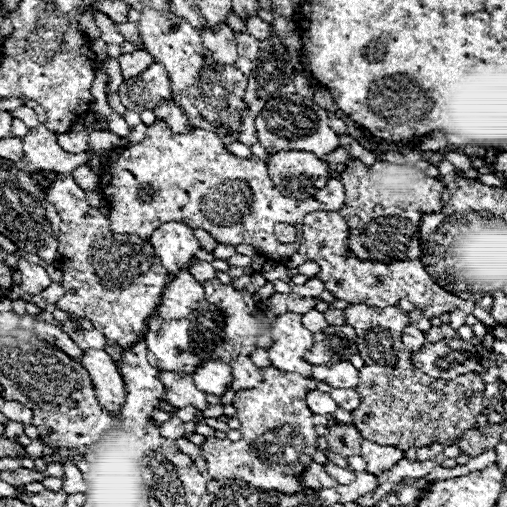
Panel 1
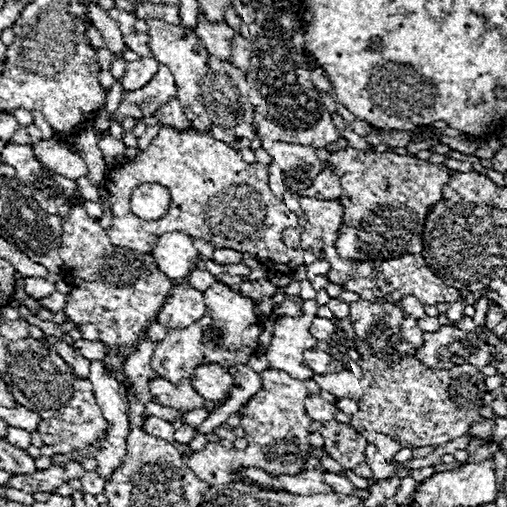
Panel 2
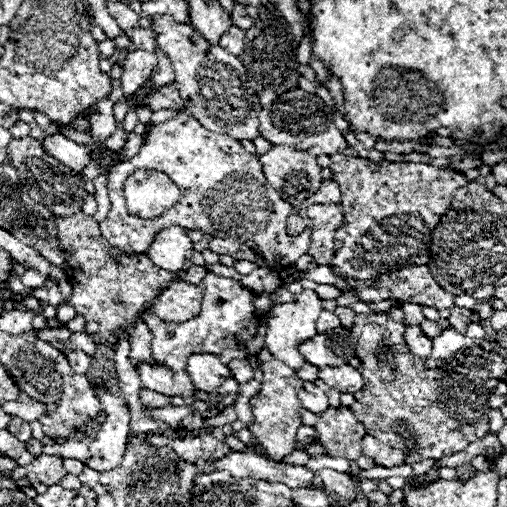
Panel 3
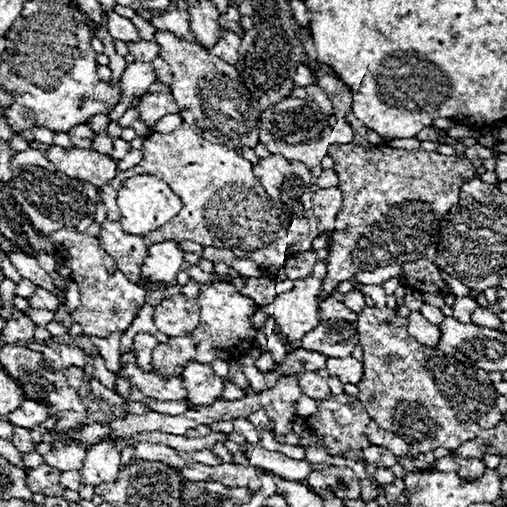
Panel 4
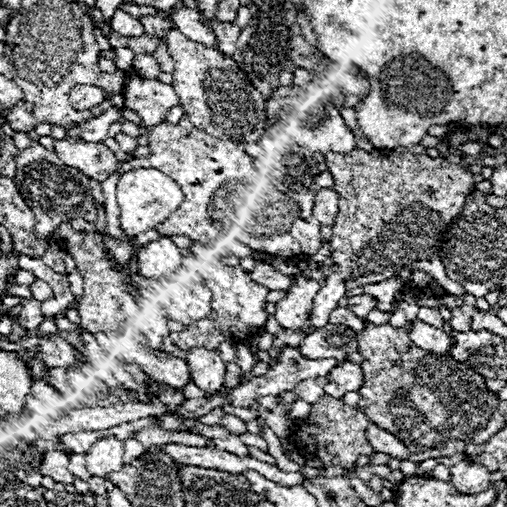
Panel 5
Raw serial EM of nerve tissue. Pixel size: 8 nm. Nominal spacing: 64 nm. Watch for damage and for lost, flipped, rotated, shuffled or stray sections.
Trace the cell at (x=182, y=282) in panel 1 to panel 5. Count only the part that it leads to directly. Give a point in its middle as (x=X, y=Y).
(x=186, y=304)

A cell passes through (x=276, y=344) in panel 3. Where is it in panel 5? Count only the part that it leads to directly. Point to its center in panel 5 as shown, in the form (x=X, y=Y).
(x=292, y=312)

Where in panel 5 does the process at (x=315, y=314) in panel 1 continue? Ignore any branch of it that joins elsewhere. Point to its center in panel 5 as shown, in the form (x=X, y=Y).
(x=339, y=316)

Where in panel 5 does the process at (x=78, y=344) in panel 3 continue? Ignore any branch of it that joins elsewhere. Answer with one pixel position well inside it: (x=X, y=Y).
(x=57, y=353)

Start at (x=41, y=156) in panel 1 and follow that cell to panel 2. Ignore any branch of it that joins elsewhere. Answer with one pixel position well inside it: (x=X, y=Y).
(x=56, y=155)

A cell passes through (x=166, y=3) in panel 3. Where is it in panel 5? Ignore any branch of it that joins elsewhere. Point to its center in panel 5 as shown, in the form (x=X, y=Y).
(x=189, y=22)

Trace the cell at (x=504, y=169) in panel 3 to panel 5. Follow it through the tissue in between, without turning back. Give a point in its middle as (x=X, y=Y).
(x=501, y=183)

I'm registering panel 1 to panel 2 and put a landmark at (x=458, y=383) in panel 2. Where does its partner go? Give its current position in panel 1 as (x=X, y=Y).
(x=461, y=391)

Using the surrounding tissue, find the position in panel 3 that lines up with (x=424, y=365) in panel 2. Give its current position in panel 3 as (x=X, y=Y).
(x=427, y=373)

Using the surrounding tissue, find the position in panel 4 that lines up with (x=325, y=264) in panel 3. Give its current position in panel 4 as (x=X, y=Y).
(x=329, y=254)

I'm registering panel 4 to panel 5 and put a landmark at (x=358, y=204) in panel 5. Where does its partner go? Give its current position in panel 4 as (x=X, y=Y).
(x=359, y=198)

